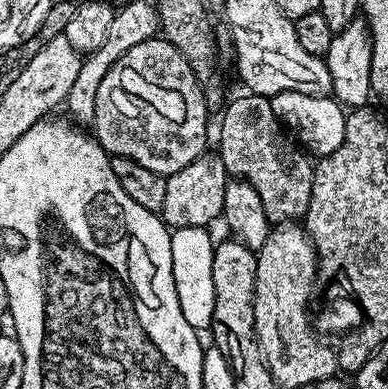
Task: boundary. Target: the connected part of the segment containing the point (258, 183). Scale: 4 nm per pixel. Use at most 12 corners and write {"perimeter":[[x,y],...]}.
{"perimeter":[[270,97],[221,110],[228,175],[257,188],[272,224],[306,219],[312,159]]}

